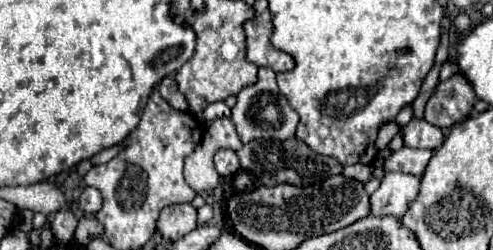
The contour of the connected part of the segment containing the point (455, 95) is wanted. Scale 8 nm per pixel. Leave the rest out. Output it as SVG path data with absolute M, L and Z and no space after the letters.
M449 77L447 81L437 85L435 93L427 101L425 121L441 129L449 129L469 117L475 99L475 91L471 89L465 77Z

